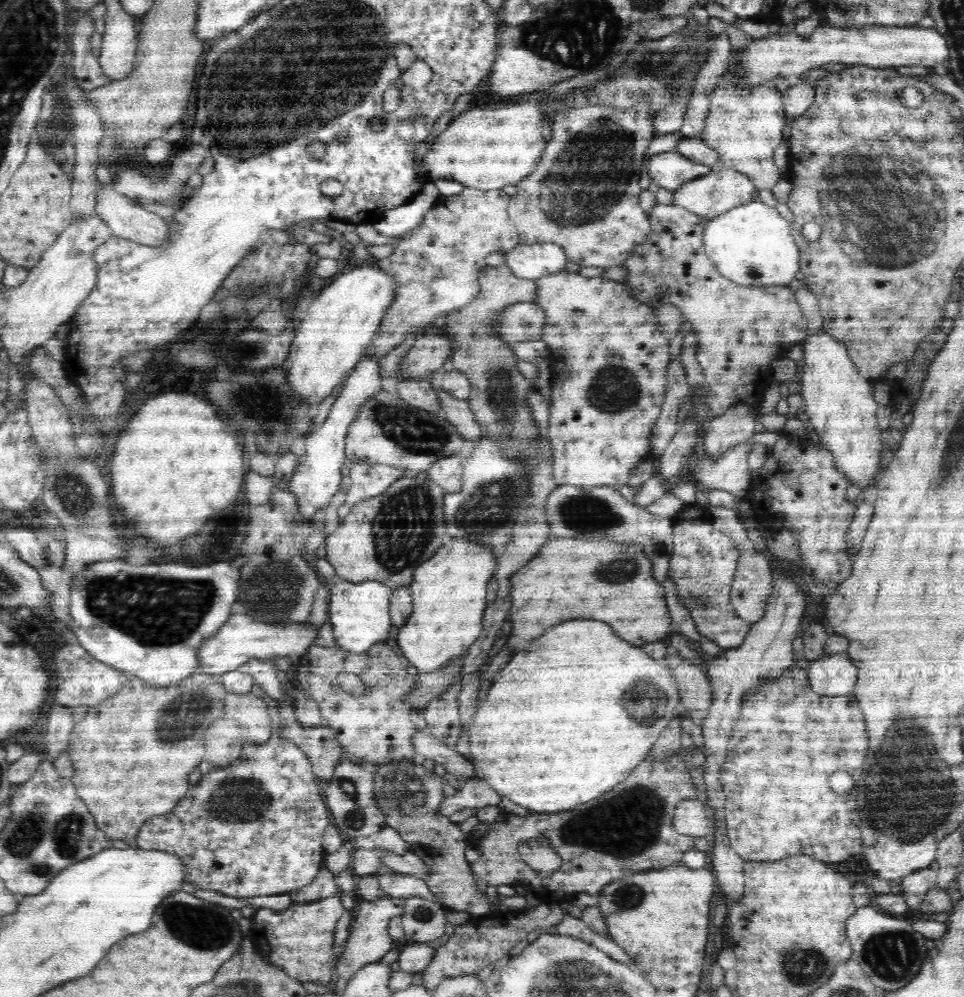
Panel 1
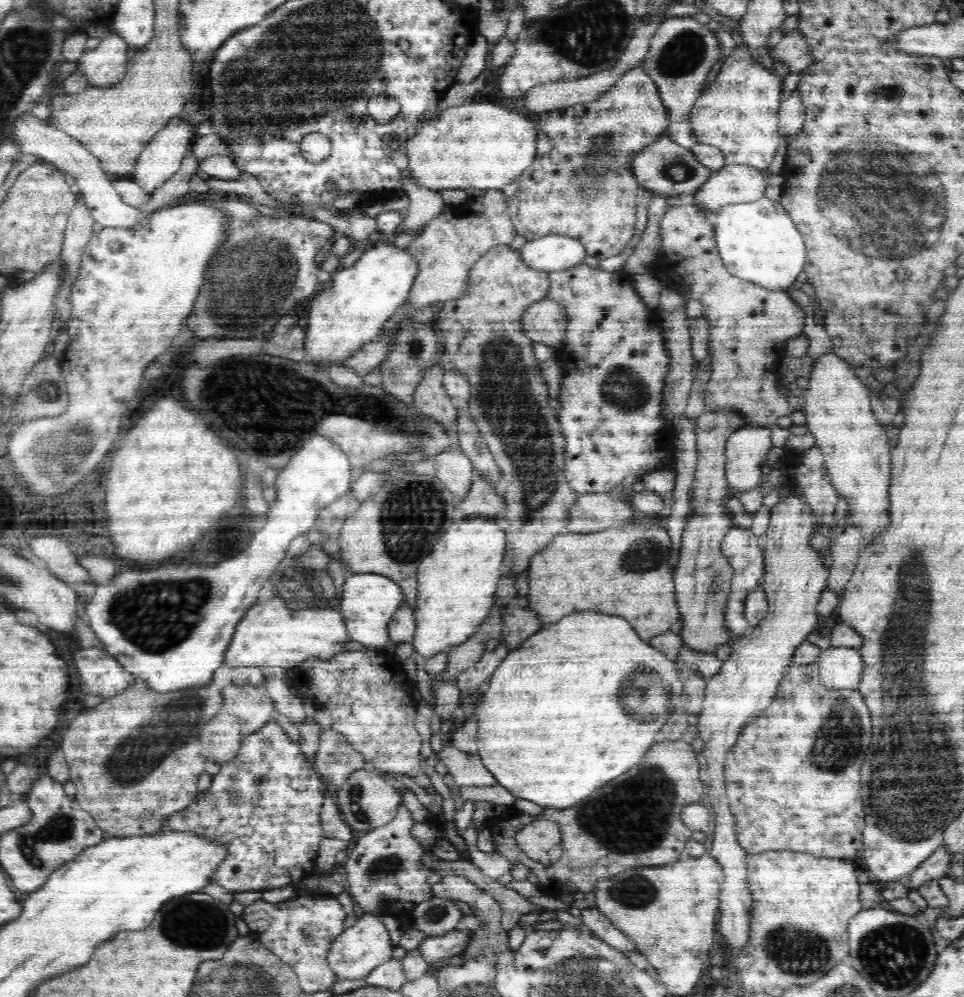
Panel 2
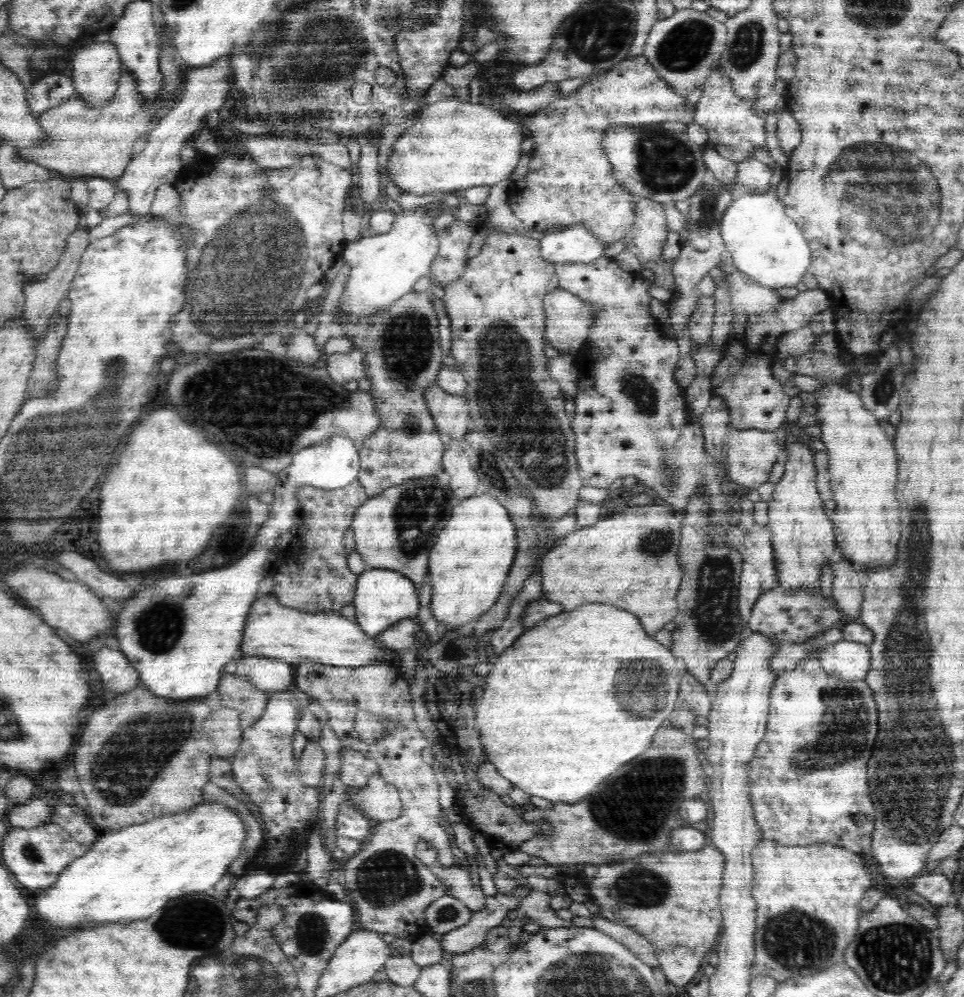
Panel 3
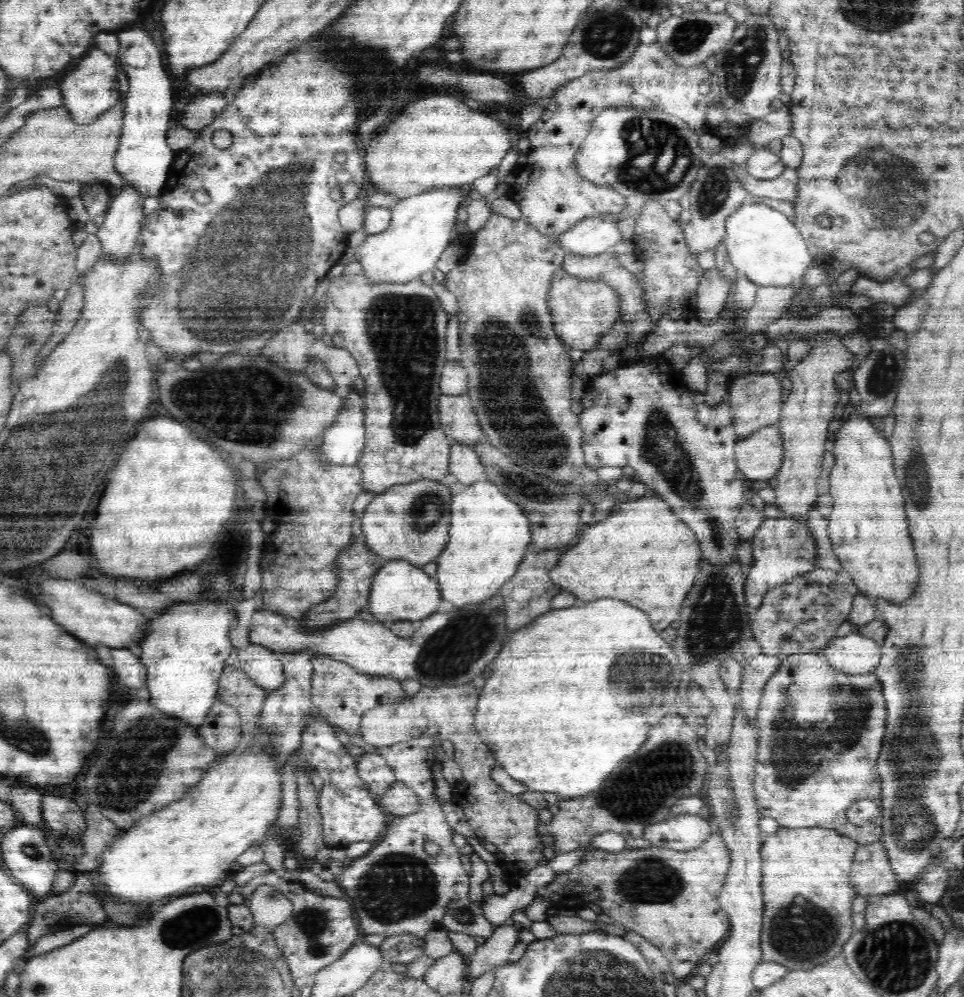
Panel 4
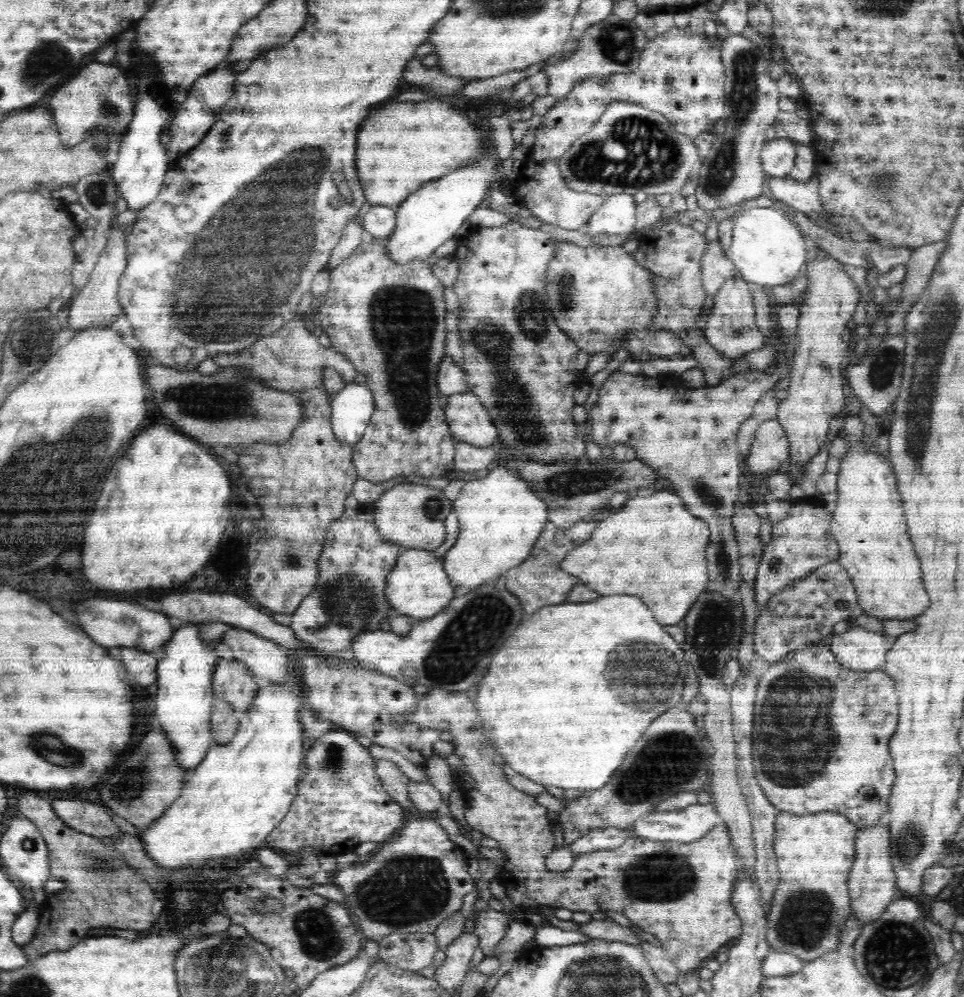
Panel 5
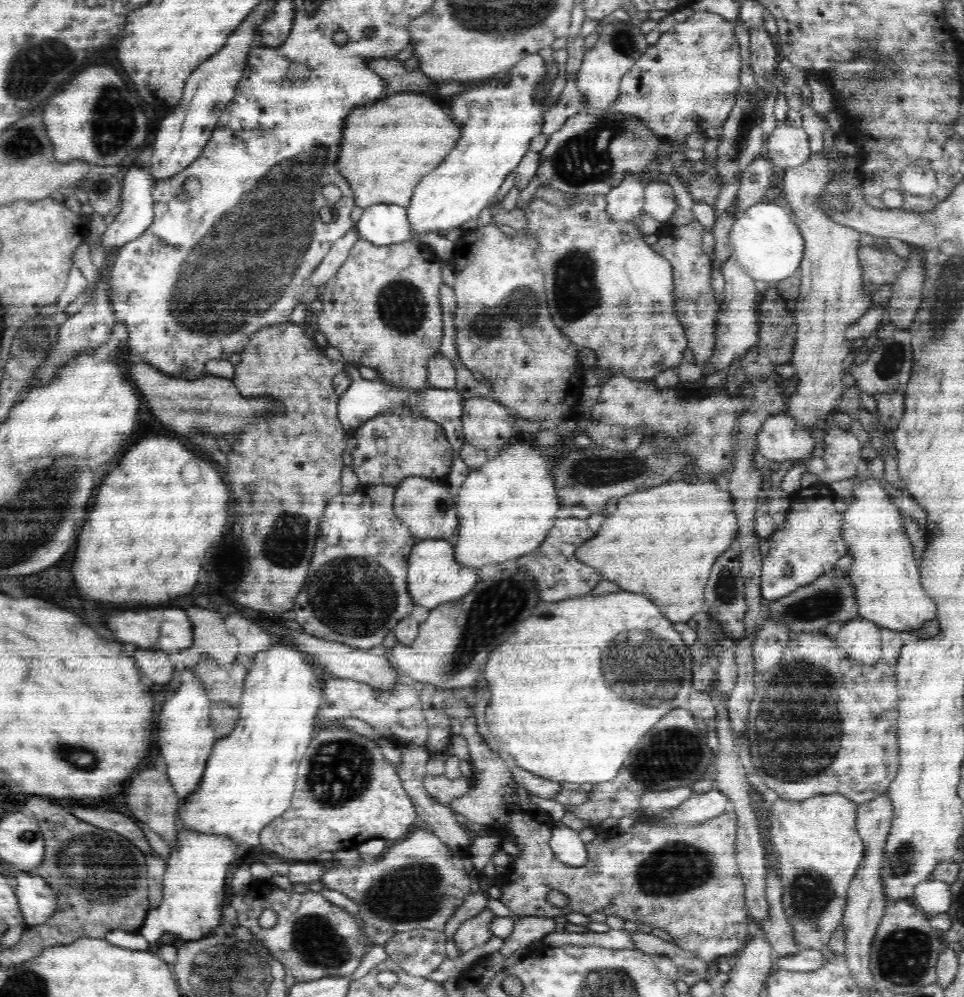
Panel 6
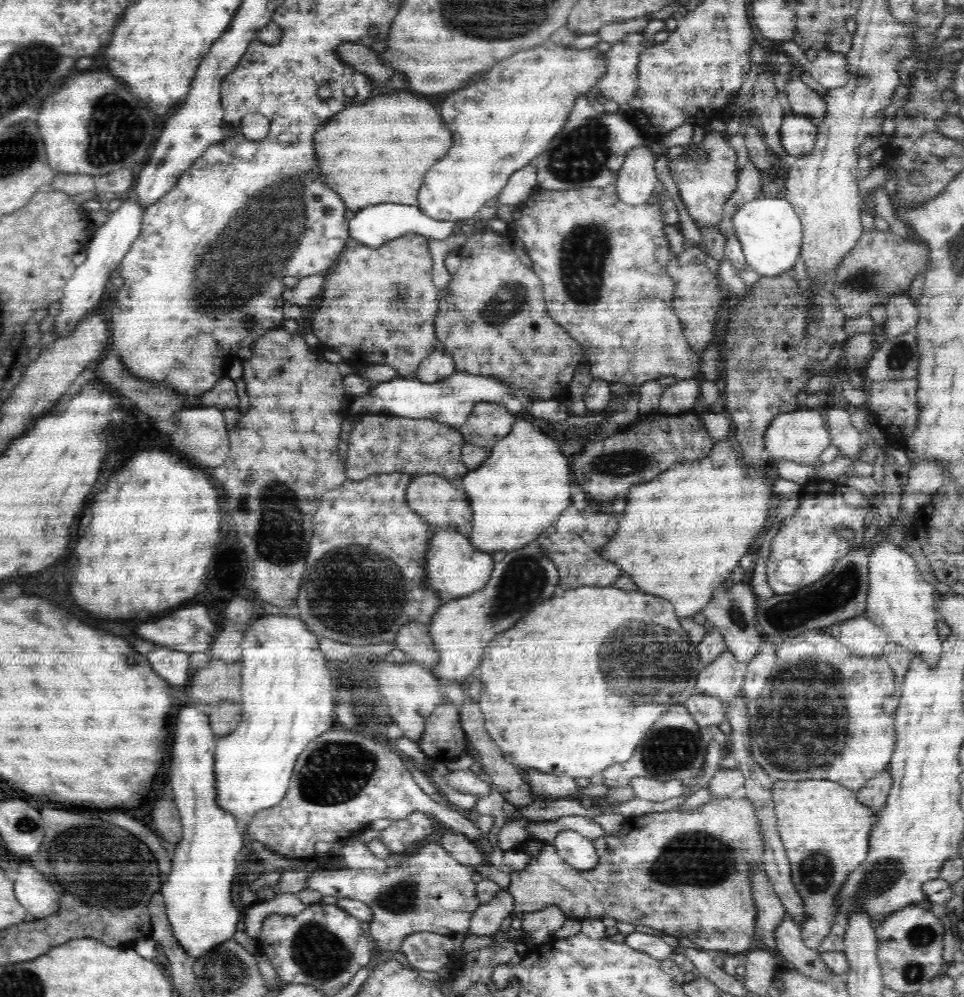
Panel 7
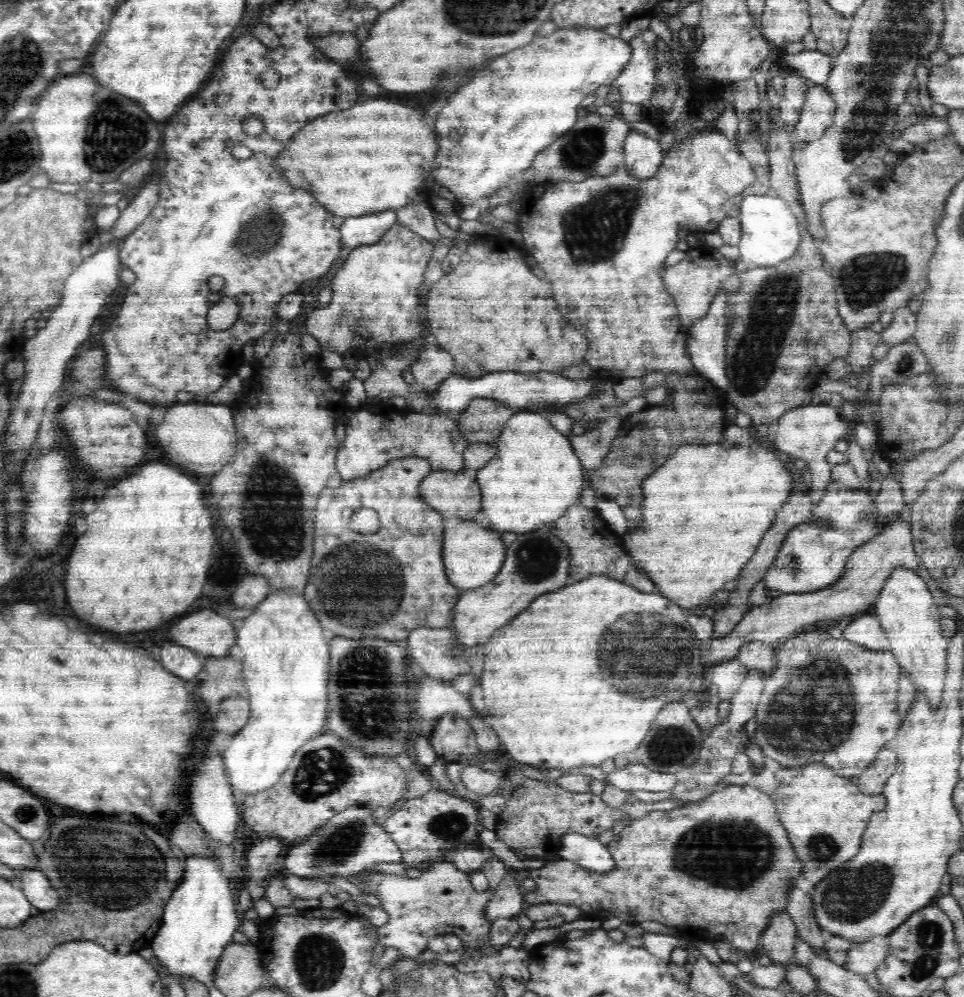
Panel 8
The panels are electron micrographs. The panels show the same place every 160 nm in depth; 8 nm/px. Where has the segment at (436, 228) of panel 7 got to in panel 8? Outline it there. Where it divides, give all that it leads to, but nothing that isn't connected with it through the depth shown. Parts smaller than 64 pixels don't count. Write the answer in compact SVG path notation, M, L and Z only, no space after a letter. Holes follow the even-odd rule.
M388 209L379 213L348 217L339 228L340 246L353 249L376 244L396 224L398 215L397 211Z

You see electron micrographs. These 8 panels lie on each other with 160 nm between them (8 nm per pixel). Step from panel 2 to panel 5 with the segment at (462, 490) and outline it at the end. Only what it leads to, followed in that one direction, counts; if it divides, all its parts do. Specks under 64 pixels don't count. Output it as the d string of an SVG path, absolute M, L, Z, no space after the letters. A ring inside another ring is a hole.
M467 442L455 443L455 471L476 473L487 469L495 462L494 446L479 447Z

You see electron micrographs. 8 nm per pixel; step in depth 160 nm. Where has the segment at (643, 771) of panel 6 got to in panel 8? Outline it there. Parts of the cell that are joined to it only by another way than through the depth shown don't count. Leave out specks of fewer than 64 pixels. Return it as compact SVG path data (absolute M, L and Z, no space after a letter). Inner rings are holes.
M672 702L672 704L664 706L664 710L660 710L656 720L652 722L652 728L641 746L638 746L634 752L624 752L624 754L618 754L616 758L613 758L615 768L620 770L629 764L641 762L654 772L684 775L696 764L705 736L705 733L688 712L690 712L690 708L686 708L682 702Z

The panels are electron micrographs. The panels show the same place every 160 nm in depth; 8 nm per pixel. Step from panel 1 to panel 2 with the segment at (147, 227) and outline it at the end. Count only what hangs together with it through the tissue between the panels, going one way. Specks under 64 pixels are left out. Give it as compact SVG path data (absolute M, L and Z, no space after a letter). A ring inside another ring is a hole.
M25 113L16 124L14 124L14 141L20 147L20 152L28 159L40 160L51 164L62 173L68 172L74 177L79 185L84 202L88 207L90 216L96 224L103 228L136 228L148 220L151 213L138 211L124 203L120 193L113 187L113 177L107 174L100 160L88 152L84 145L75 138L68 136L65 132L54 127L48 122L42 122L33 116L33 113Z

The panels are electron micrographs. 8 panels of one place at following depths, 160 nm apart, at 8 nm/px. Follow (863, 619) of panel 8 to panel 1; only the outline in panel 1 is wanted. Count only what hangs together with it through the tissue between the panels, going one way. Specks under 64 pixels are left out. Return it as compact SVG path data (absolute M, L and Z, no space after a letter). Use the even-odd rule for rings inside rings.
M847 653L825 655L807 665L810 688L822 696L844 696L853 692L858 669Z

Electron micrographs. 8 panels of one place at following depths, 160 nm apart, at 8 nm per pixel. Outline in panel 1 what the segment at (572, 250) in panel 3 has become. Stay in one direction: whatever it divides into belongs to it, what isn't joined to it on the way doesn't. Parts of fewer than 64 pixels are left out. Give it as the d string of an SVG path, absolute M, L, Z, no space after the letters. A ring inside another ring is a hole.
M553 242L522 244L506 252L506 264L518 278L536 280L564 269L566 253Z

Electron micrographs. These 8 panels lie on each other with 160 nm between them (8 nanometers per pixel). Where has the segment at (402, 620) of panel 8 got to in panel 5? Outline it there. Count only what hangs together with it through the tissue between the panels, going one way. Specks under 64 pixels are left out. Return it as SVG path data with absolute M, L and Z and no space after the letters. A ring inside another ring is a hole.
M373 504L360 505L356 516L350 517L344 513L340 521L330 526L326 536L328 540L324 542L324 550L320 552L318 560L320 574L316 580L316 588L292 613L292 623L289 627L294 631L295 637L303 646L318 650L319 654L334 656L336 651L350 649L358 633L380 629L383 618L392 618L388 615L391 614L391 607L384 597L385 582L403 548L399 543L386 542L378 535L378 529L374 525L374 509Z

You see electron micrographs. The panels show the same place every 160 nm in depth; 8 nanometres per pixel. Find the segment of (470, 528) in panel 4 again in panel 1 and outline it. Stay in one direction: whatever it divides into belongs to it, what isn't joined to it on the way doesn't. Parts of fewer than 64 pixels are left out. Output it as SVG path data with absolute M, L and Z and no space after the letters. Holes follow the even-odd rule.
M451 538L444 548L436 552L436 556L416 567L412 584L409 584L413 611L399 628L398 637L395 639L398 648L409 662L408 667L414 673L424 674L440 670L448 666L452 658L466 655L472 643L476 642L483 629L484 611L489 604L486 601L486 584L497 570L498 561L495 560L495 556L489 546L461 538Z

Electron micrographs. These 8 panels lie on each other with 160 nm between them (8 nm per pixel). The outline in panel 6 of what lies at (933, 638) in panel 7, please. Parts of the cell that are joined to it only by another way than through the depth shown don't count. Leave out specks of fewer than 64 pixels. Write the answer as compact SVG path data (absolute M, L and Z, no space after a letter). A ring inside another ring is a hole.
M866 472L864 480L856 484L852 504L843 512L842 539L853 560L847 574L856 592L858 614L863 619L898 632L917 631L922 625L934 622L937 607L921 585L902 512L893 504L879 478Z

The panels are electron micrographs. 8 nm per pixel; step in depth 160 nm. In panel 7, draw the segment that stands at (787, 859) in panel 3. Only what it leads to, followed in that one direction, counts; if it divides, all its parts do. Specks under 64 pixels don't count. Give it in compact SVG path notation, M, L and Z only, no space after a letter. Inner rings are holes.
M778 780L772 786L773 805L777 818L777 829L786 849L791 868L794 888L803 902L805 919L801 924L801 938L807 948L818 949L824 938L830 934L837 915L834 900L848 880L848 874L856 870L868 854L868 844L876 818L873 810L860 804L856 792L830 780L802 780L786 782Z

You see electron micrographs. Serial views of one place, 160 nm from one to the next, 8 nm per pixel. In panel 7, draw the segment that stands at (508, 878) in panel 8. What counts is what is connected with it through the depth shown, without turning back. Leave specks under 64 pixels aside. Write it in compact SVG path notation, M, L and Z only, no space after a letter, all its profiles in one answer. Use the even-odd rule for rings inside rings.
M501 888L496 896L480 905L471 916L467 937L488 937L495 935L507 916L514 914L514 897L508 889Z

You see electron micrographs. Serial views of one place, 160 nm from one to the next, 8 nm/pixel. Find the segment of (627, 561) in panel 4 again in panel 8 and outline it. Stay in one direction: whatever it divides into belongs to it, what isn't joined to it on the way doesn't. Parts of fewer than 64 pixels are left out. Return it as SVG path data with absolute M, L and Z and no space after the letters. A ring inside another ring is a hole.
M728 424L724 429L723 437L720 442L712 444L702 444L696 446L695 444L684 444L676 450L671 458L662 466L658 468L650 477L642 482L641 488L644 494L644 502L642 502L642 522L636 528L636 532L628 531L622 535L624 538L623 548L628 552L628 556L632 558L633 564L640 566L640 570L652 580L655 584L656 592L662 592L666 598L670 598L673 602L678 604L678 607L693 611L698 607L705 607L711 605L711 598L715 592L722 589L722 586L729 580L739 576L744 565L752 558L752 555L757 551L757 548L762 542L764 534L774 524L778 508L788 500L788 496L792 494L792 486L794 482L798 481L797 474L795 474L791 464L781 462L772 451L760 447L760 438L752 436L748 426L741 427L735 424Z

